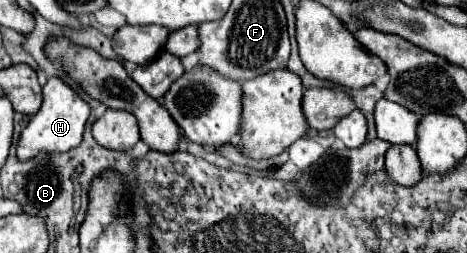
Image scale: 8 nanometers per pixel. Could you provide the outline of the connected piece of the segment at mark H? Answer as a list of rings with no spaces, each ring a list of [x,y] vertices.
[[[48,78],[44,90],[44,100],[40,110],[30,118],[28,126],[22,130],[16,156],[20,162],[28,162],[40,154],[54,154],[54,152],[68,152],[82,142],[84,124],[90,116],[90,106],[76,96],[76,92],[64,84],[60,78]]]

